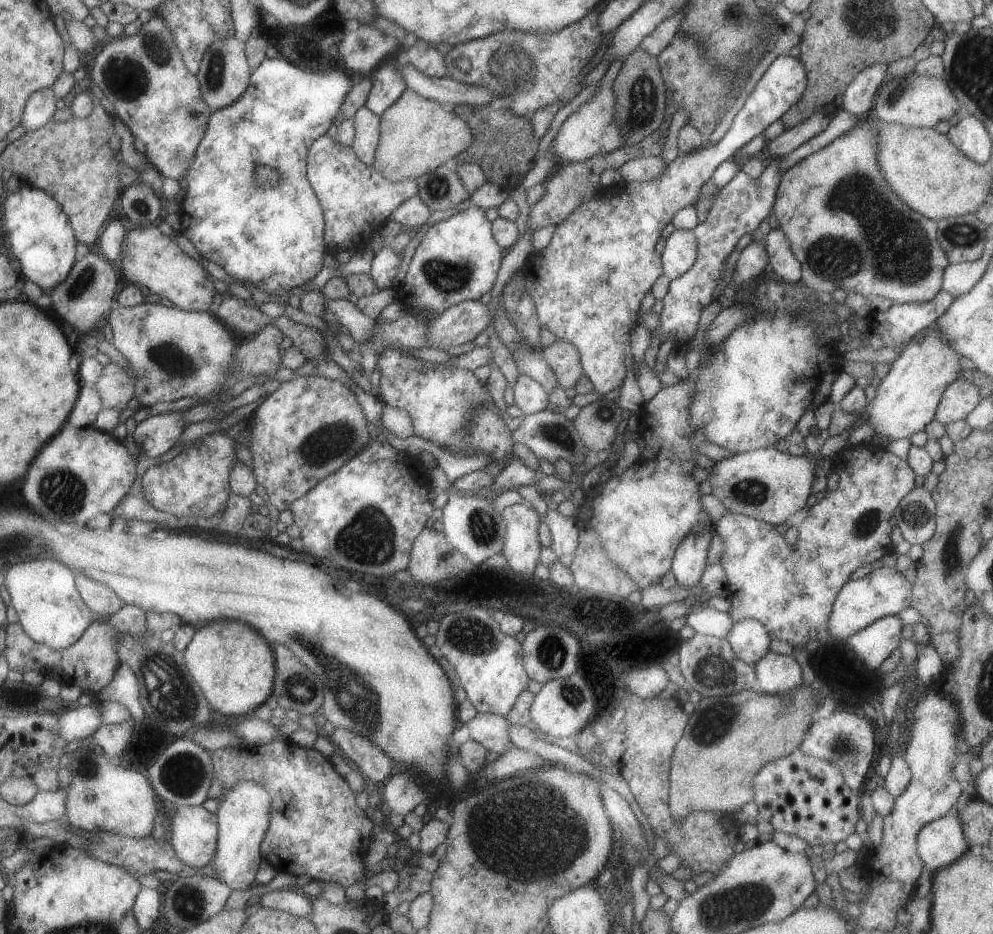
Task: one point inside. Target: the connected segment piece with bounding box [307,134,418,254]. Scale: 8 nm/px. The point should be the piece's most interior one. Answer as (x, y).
(357, 201)

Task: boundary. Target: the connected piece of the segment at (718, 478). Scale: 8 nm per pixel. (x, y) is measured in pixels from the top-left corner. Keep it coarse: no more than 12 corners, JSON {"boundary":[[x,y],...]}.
{"boundary":[[770,446],[715,462],[711,495],[776,527],[818,464]]}

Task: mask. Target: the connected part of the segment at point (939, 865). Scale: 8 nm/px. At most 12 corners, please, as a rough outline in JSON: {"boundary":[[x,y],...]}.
{"boundary":[[954,812],[918,832],[916,852],[930,874],[969,851]]}

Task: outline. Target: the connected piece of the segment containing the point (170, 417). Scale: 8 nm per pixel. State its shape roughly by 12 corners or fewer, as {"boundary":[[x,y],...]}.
{"boundary":[[184,412],[146,418],[132,436],[156,458],[178,443]]}

